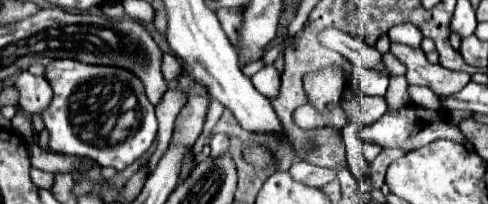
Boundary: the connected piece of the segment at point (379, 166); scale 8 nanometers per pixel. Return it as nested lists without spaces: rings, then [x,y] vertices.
[[[381,150],[381,154],[369,164],[371,184],[373,184],[375,188],[381,188],[381,184],[385,182],[385,170],[387,170],[387,166],[389,166],[393,160],[401,158],[401,154],[405,154],[405,152],[403,152],[403,150]]]

